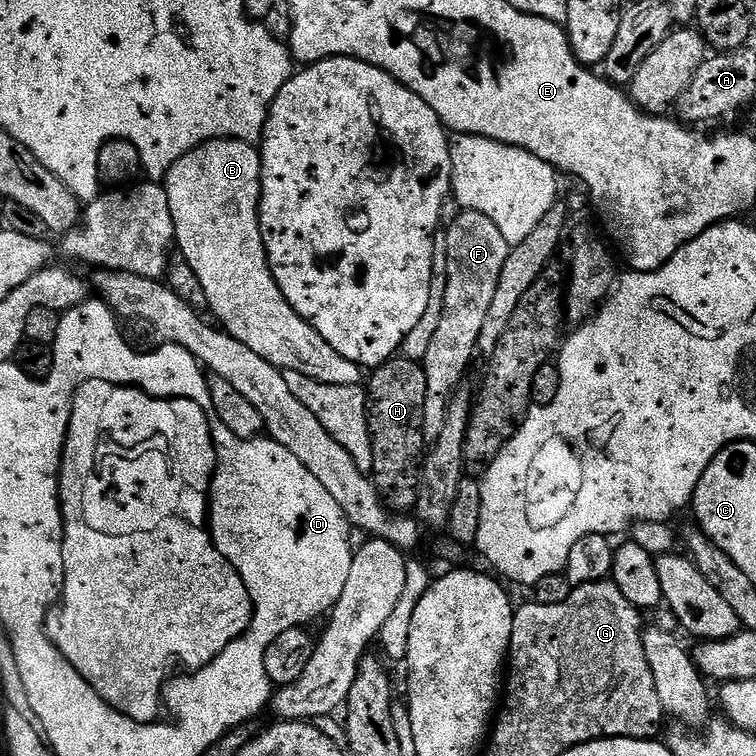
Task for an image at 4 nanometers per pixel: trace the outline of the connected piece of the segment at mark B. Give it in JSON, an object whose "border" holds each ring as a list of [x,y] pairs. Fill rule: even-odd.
{"border":[[[208,140],[205,144],[200,145],[199,148],[194,149],[193,152],[186,153],[170,169],[162,181],[166,190],[166,198],[170,198],[170,218],[174,218],[174,230],[176,231],[175,247],[186,258],[188,265],[193,268],[194,274],[198,274],[198,282],[202,282],[202,290],[206,290],[208,308],[210,312],[213,312],[220,319],[218,324],[223,331],[229,332],[234,338],[238,338],[238,342],[250,346],[250,350],[254,350],[254,354],[262,354],[262,358],[266,358],[266,362],[270,362],[275,368],[279,368],[284,372],[306,374],[306,378],[314,378],[318,382],[326,382],[330,386],[357,386],[361,383],[360,375],[362,375],[362,369],[360,365],[350,362],[346,358],[342,358],[342,354],[338,354],[338,350],[334,350],[334,346],[330,346],[330,342],[326,342],[326,338],[322,338],[322,334],[318,334],[318,330],[314,330],[314,326],[306,323],[296,313],[294,306],[290,306],[286,302],[286,298],[282,294],[278,282],[274,282],[272,271],[268,265],[268,255],[264,249],[262,230],[260,229],[261,174],[262,166],[260,165],[259,147],[256,144],[247,144],[245,140]]]}

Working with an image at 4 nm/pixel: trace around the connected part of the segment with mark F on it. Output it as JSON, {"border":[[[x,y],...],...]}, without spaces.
{"border":[[[467,210],[459,214],[461,216],[448,228],[448,237],[442,240],[446,294],[438,330],[434,330],[430,350],[426,350],[426,358],[422,362],[426,374],[426,406],[422,410],[422,422],[424,438],[428,442],[436,440],[438,434],[442,434],[452,395],[465,383],[468,363],[476,352],[476,343],[484,332],[484,323],[492,312],[492,303],[497,303],[496,291],[500,285],[502,266],[506,266],[510,251],[506,238],[502,238],[502,230],[498,230],[498,226],[494,226],[486,214]]]}

